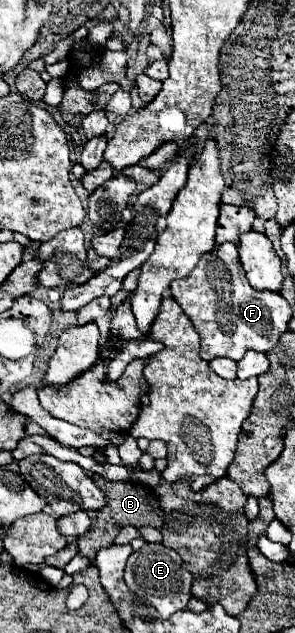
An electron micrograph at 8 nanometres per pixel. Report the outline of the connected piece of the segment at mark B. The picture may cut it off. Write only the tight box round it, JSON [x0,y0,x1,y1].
[76,474,162,562]

